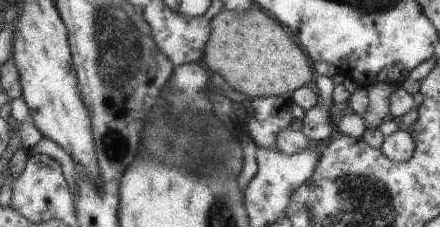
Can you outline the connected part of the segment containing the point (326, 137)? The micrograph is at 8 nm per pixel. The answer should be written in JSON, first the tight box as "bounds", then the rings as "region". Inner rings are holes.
{"bounds":[301,75,334,143],"region":[[[318,75],[315,79],[315,87],[319,90],[318,103],[311,107],[303,117],[301,132],[307,140],[316,141],[317,143],[327,143],[333,136],[333,126],[330,125],[329,119],[330,107],[332,105],[332,90],[334,85],[332,79],[323,75]]]}

